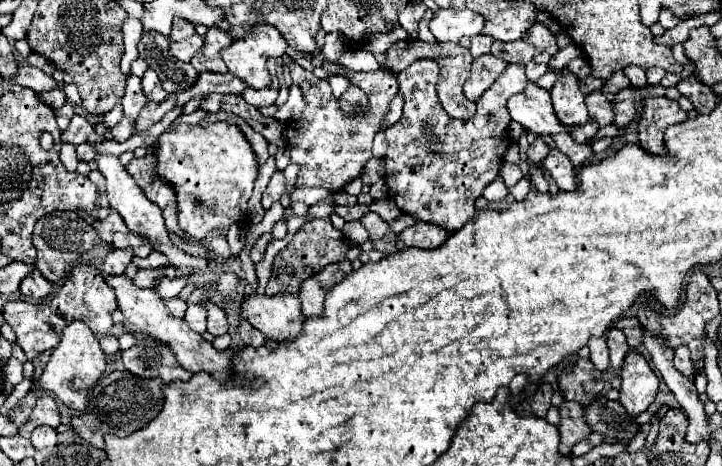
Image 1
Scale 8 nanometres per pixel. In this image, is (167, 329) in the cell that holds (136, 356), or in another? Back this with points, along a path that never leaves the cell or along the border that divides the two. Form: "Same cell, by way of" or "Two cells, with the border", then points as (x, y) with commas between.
Two cells, with the border (144, 337), (153, 336), (154, 340), (166, 345), (166, 348), (169, 348), (175, 359), (177, 359), (177, 363), (186, 372), (192, 374)

